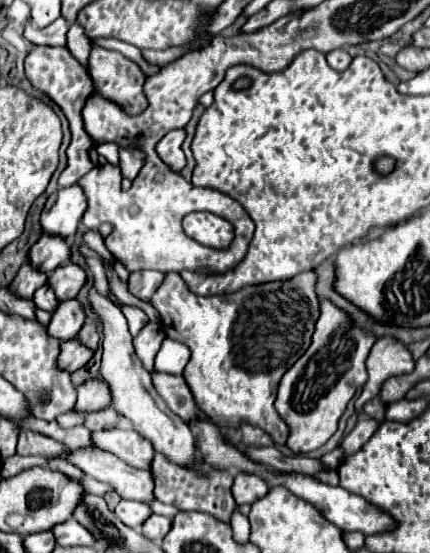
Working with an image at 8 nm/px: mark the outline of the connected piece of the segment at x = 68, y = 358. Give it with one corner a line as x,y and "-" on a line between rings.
69,339
69,341
63,341
61,343
61,351
59,351
59,357
57,357
57,367
67,371
67,373
73,373
77,369
81,369
83,365
87,365
87,361
93,357
93,353
83,347
77,339

